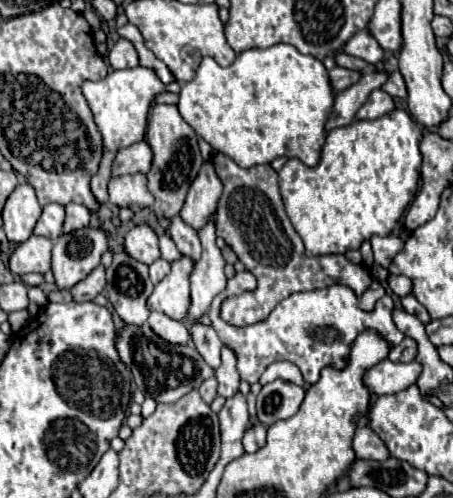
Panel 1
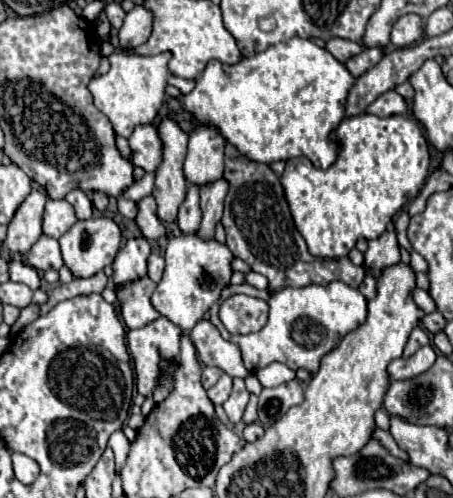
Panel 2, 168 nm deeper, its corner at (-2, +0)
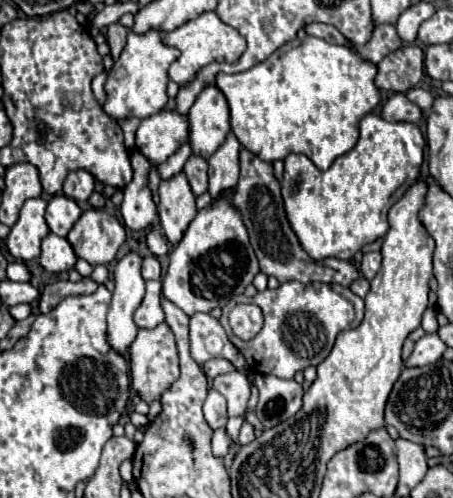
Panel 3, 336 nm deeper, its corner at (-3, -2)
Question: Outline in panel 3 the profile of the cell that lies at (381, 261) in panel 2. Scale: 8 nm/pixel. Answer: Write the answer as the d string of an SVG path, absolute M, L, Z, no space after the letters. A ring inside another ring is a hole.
M365 253L359 271L361 275L365 275L367 281L371 281L377 275L379 267L381 267L381 253Z

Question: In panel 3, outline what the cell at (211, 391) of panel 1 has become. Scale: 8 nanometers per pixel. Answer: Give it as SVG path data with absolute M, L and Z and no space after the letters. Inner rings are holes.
M223 357L211 359L211 361L207 361L207 363L203 365L203 371L205 371L205 375L207 375L209 381L211 381L213 377L223 375L223 373L229 373L229 371L233 371L233 369L235 369L235 367L231 365L231 361L227 361L227 359L223 359Z

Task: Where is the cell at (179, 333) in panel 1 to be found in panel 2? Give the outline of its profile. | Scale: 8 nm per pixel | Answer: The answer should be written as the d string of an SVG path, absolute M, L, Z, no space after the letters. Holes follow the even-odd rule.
M158 317L142 329L128 331L126 339L138 375L138 391L144 397L152 397L156 377L160 373L158 363L160 359L178 357L182 329L170 323L170 319Z

